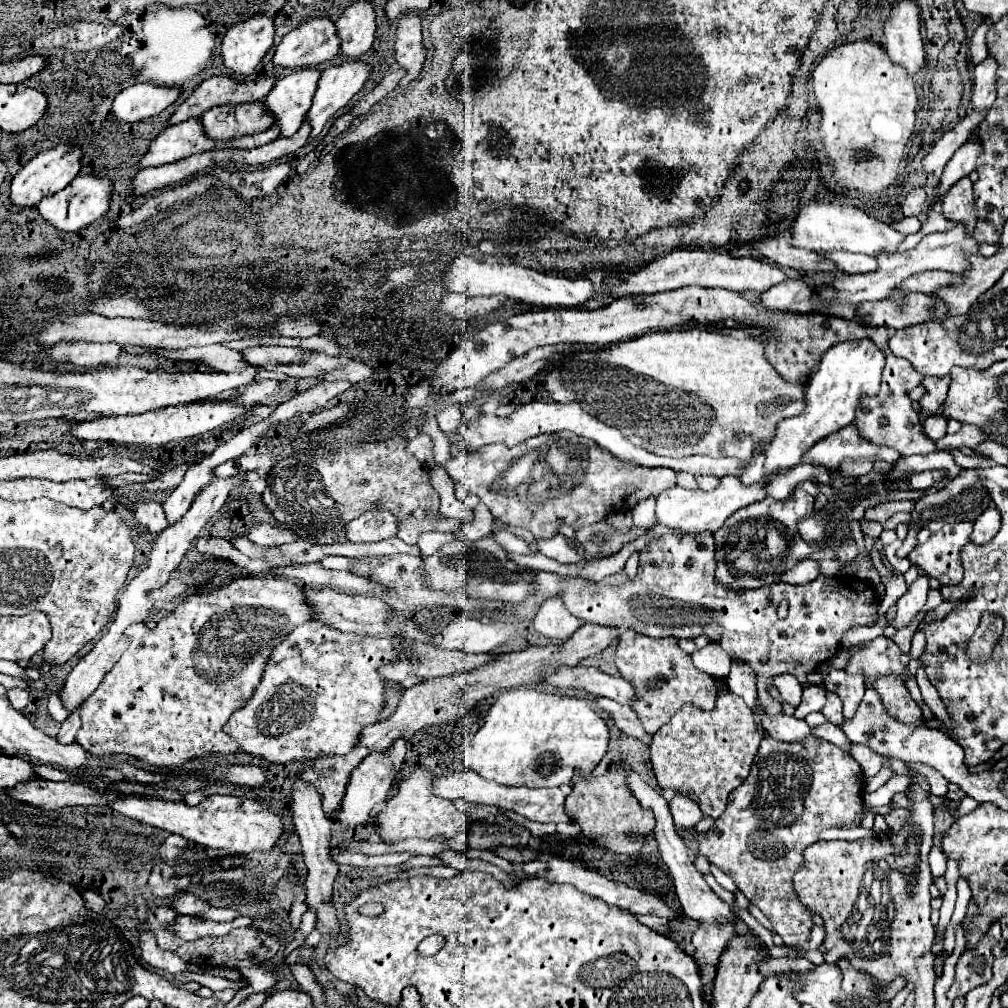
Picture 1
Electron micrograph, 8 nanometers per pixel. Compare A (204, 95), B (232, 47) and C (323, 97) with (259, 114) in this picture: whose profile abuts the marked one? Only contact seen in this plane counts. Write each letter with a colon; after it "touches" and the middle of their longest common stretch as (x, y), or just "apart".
A: touches (231, 103)
B: apart
C: apart

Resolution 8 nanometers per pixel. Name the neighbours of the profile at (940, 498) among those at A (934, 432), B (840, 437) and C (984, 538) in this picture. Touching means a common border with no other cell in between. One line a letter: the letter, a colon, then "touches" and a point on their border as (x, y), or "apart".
A: apart
B: apart
C: touches (982, 512)

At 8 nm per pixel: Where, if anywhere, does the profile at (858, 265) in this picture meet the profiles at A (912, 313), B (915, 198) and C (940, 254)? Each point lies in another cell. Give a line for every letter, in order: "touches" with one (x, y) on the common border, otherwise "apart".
A: apart
B: apart
C: touches (862, 272)

